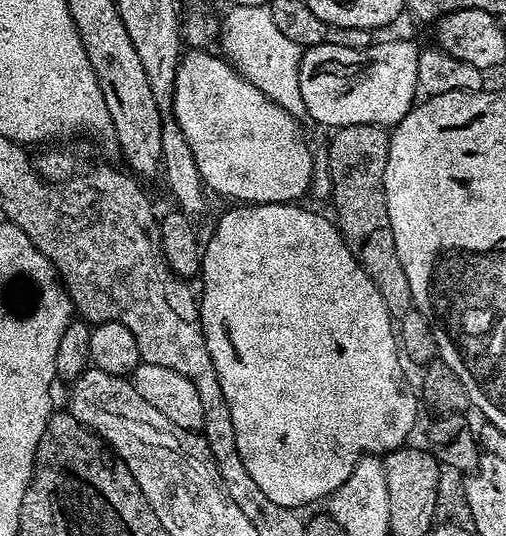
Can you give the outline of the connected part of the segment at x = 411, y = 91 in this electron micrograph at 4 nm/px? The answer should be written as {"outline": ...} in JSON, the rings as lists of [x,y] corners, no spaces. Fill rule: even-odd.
{"outline":[[[379,42],[354,50],[341,48],[337,44],[309,46],[303,50],[303,59],[299,65],[299,83],[301,100],[307,108],[306,117],[316,118],[323,126],[338,128],[353,124],[373,124],[384,128],[394,128],[416,105],[419,90],[418,45],[411,42]]]}

